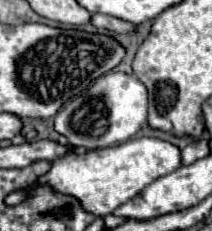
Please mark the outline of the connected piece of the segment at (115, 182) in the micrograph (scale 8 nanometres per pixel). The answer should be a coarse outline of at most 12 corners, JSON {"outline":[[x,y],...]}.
{"outline":[[158,137],[56,159],[40,177],[110,215],[182,167]]}

